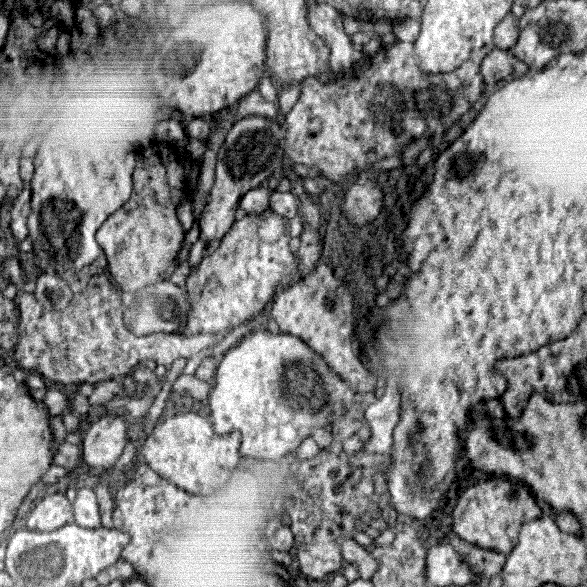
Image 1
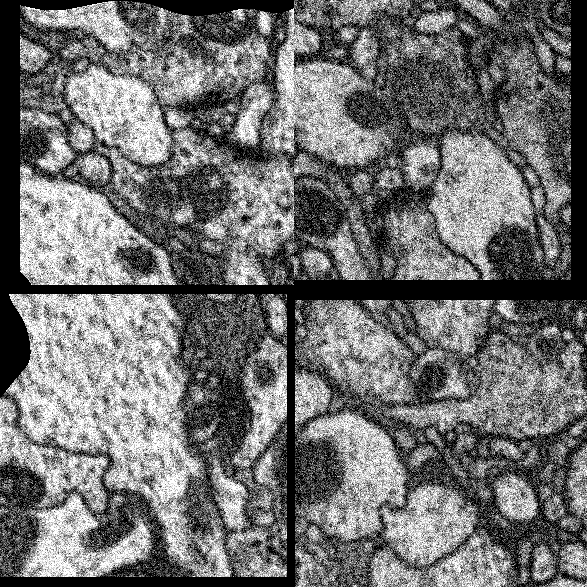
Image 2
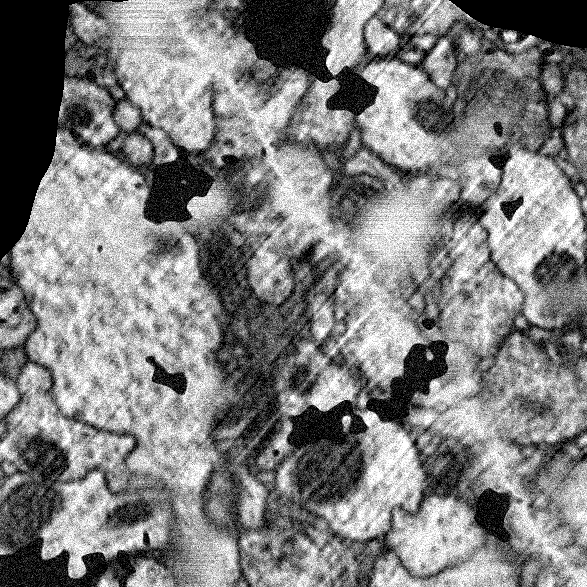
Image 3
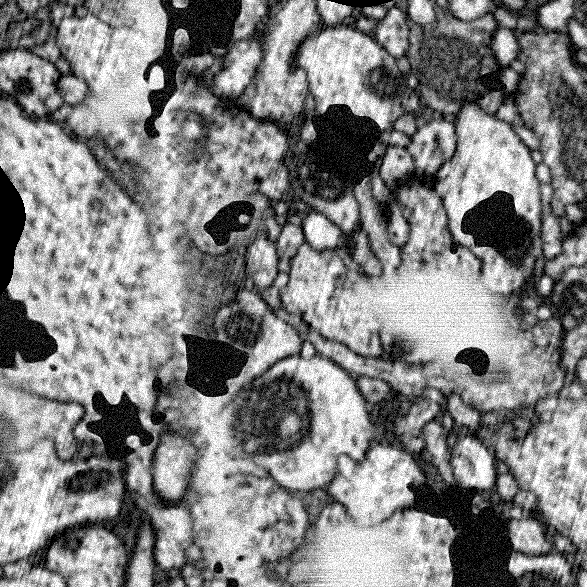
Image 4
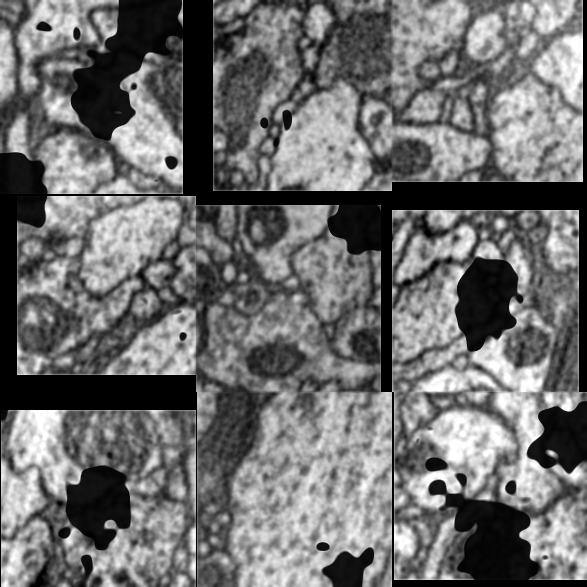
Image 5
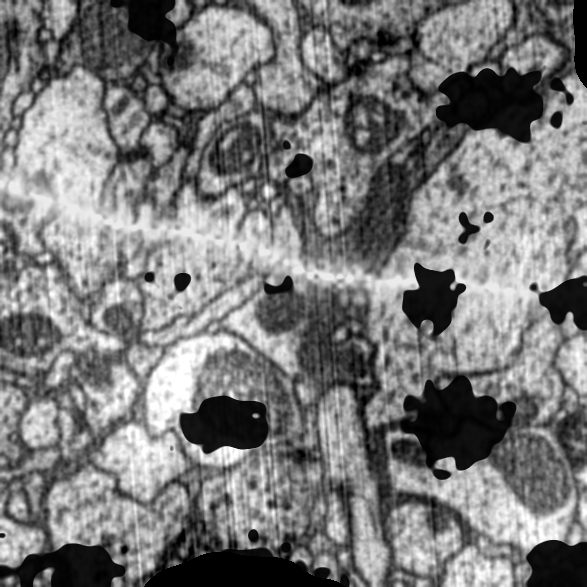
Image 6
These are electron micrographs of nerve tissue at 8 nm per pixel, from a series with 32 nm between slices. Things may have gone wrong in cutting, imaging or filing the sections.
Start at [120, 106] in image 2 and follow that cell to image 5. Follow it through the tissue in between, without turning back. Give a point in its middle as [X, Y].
[119, 244]

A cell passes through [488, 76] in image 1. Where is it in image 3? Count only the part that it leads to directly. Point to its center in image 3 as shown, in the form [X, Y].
[138, 150]

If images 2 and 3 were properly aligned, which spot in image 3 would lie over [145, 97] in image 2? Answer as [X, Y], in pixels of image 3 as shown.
[198, 82]

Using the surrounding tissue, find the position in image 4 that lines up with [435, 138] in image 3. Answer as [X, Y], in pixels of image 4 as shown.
[389, 106]

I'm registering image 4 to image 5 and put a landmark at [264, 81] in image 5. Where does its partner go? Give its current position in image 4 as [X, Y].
[552, 109]

